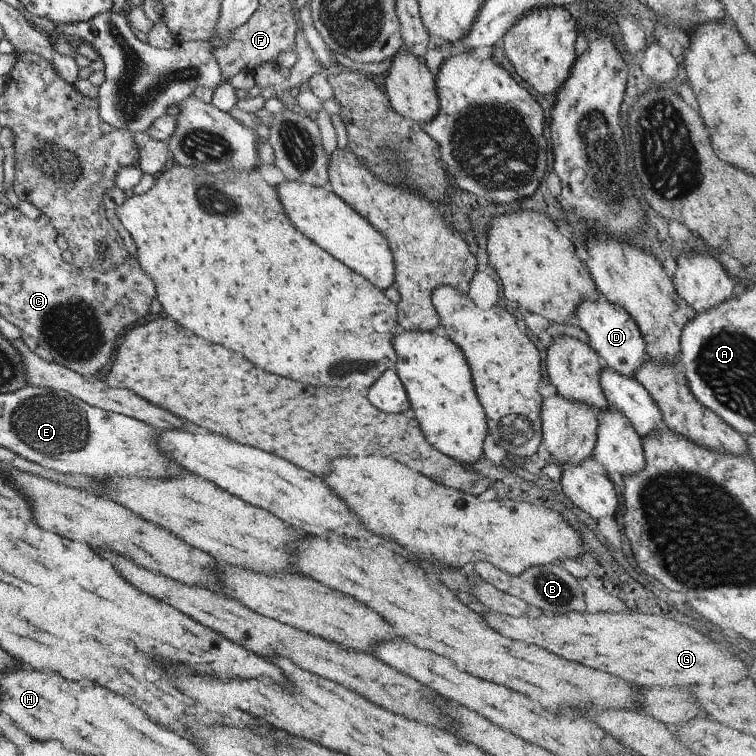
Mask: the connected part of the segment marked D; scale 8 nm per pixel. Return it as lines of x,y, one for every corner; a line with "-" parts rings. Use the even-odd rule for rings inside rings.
599,294
597,300
583,300
575,310
575,318
577,327
587,335
589,348
605,360
605,368
617,372
619,376
633,378
635,370
639,370
639,366
645,362
646,351
645,342
631,316
623,308
609,304

